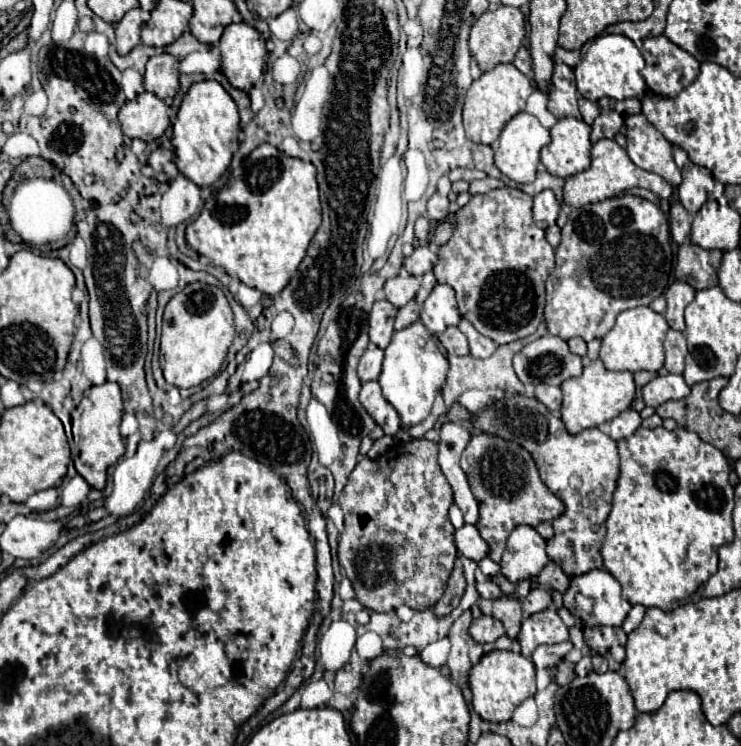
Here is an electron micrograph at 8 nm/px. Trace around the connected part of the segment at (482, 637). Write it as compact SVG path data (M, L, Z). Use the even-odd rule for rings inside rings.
M481 616L477 620L473 620L469 634L475 642L485 644L485 642L495 642L499 636L505 636L505 628L497 618L491 616Z

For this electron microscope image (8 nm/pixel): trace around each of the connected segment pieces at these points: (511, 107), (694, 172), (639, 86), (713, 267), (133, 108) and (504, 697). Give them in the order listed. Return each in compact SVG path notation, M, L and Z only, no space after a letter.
M499 64L493 70L485 72L469 86L465 96L463 124L465 124L467 136L479 144L493 144L499 138L503 126L513 116L525 110L525 100L531 92L533 92L531 80L525 74L521 74L513 64Z
M673 146L673 154L683 176L683 182L677 186L677 196L689 212L697 212L708 200L723 196L725 186L714 178L711 170L693 164L677 146Z
M605 34L597 36L589 50L585 52L583 60L573 68L577 78L577 90L583 98L597 102L603 96L611 96L615 100L625 100L631 96L643 96L645 94L645 80L641 76L641 70L645 68L645 60L637 46L627 40L627 36L621 34Z
M691 242L679 246L675 276L695 290L717 286L717 271L723 257L720 250L703 250Z
M151 92L139 94L135 100L125 102L119 110L119 122L129 138L151 142L170 125L171 109Z
M493 650L485 654L469 672L473 692L473 708L487 722L507 722L513 710L535 694L535 666L529 658L511 650Z

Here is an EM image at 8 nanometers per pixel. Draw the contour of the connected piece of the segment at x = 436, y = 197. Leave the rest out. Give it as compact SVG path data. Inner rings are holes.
M435 192L427 202L427 218L431 222L443 222L449 216L449 200Z

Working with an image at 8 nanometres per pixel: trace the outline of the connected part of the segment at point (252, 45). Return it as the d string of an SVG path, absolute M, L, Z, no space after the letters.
M229 24L221 36L221 72L237 90L249 92L263 76L265 38L249 24Z

